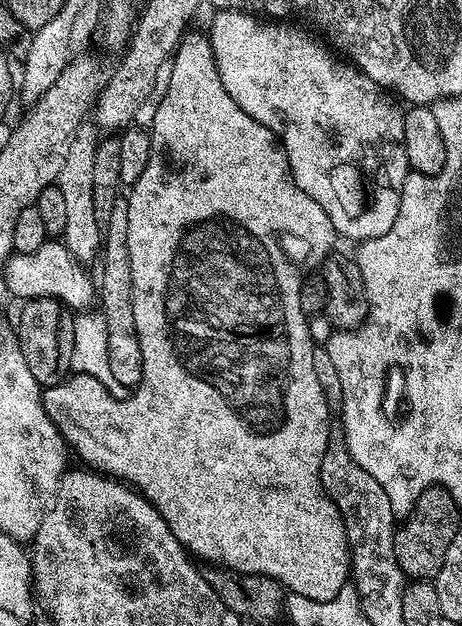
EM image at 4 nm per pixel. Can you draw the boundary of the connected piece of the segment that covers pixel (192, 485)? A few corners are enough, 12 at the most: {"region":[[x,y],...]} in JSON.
{"region":[[188,31],[130,185],[141,382],[43,388],[192,557],[348,587],[255,232],[329,214]]}

